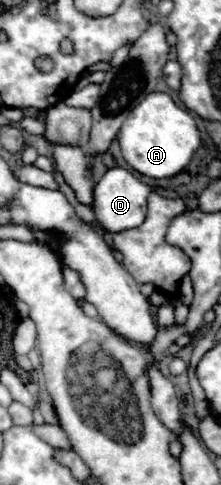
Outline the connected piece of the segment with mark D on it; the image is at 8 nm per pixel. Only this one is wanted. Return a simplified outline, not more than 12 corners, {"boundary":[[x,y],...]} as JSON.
{"boundary":[[126,168],[94,186],[94,214],[110,232],[140,226],[150,186]]}

